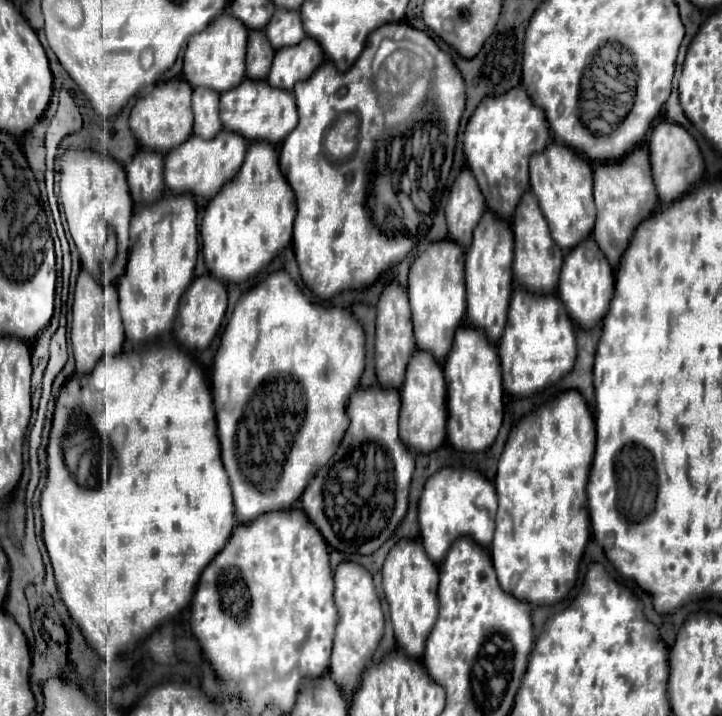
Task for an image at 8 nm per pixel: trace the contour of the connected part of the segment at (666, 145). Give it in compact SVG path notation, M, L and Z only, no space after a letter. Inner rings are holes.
M659 122L651 136L649 136L649 154L651 154L651 166L653 166L653 178L659 192L661 202L673 202L681 198L701 176L705 170L701 150L693 136L675 122Z

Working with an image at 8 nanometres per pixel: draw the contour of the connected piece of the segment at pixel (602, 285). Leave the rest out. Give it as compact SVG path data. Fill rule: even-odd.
M593 238L585 240L585 244L577 244L573 252L565 254L565 268L561 268L557 292L569 316L581 328L593 328L607 314L609 302L613 298L613 268Z

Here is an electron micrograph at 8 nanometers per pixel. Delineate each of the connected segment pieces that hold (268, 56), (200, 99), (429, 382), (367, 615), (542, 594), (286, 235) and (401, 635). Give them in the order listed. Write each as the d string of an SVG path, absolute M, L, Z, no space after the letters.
M249 32L249 44L247 44L247 78L263 80L269 74L271 62L273 62L273 46L269 44L265 32Z
M209 88L193 90L193 114L195 124L193 132L203 138L213 138L221 130L221 120L217 116L217 92L209 92Z
M415 350L409 358L405 370L405 384L401 386L401 414L399 414L399 436L413 452L433 452L445 440L445 378L443 368L425 356L425 352Z
M341 562L333 572L333 580L335 580L333 600L335 600L335 606L339 612L339 622L337 622L337 630L335 630L329 672L335 678L341 692L349 698L357 690L365 666L371 662L371 656L383 636L385 620L383 620L381 602L375 592L373 578L361 564Z
M577 390L563 392L545 408L535 408L513 426L497 462L497 514L495 536L491 542L491 560L499 584L505 592L531 604L553 604L567 596L577 580L577 564L589 540L589 510L585 484L595 452L593 414Z
M251 142L241 172L209 200L203 212L201 244L211 276L227 284L241 284L255 276L291 242L295 212L293 188L289 188L289 182L279 170L277 148L273 144Z
M401 538L397 546L389 550L381 572L383 572L385 600L391 608L391 622L395 628L397 646L409 658L421 658L425 650L425 640L437 618L437 584L439 584L437 566L435 562L429 560L419 540Z

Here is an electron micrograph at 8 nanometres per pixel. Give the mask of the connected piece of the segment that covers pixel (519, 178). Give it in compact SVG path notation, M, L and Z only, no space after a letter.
M523 84L511 88L505 96L485 96L475 108L463 134L463 152L467 166L483 190L487 208L491 208L499 218L509 220L513 216L521 194L529 188L529 156L541 152L547 144L549 124L545 112L529 100Z

